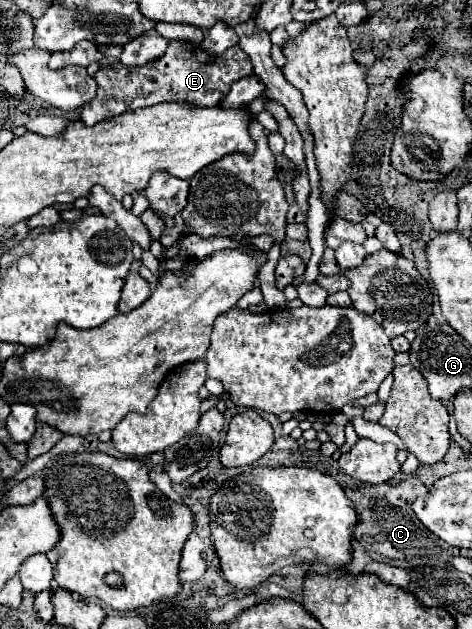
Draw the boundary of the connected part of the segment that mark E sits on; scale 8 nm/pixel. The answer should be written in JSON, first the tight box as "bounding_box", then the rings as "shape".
{"bounding_box":[80,41,252,125],"shape":[[[170,41],[166,57],[162,61],[142,65],[142,69],[126,69],[126,65],[122,63],[114,63],[100,69],[94,77],[98,83],[96,97],[80,109],[82,123],[94,125],[112,119],[120,113],[134,111],[138,107],[158,105],[164,101],[214,107],[230,91],[230,81],[234,83],[252,73],[252,65],[238,45],[226,49],[222,55],[208,55],[200,51],[202,49],[198,45],[192,45],[188,41]]]}

